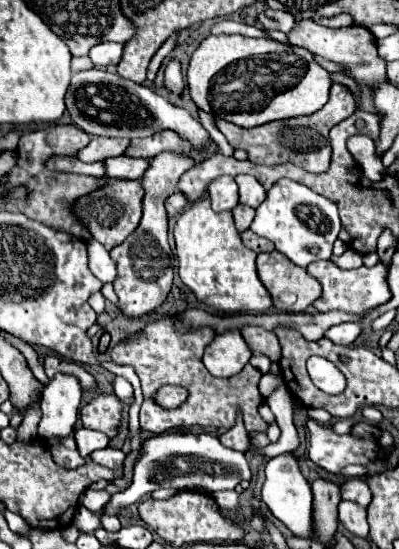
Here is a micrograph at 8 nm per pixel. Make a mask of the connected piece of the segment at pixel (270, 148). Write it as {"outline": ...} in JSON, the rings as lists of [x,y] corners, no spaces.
{"outline":[[[333,84],[331,86],[331,98],[329,102],[317,110],[315,114],[309,116],[297,116],[293,120],[279,120],[273,124],[263,124],[261,128],[237,128],[235,124],[229,124],[221,118],[215,118],[215,126],[219,132],[223,132],[223,136],[227,138],[227,142],[233,148],[243,148],[249,154],[249,160],[253,164],[263,164],[263,166],[275,166],[281,162],[291,162],[297,164],[299,168],[305,168],[307,172],[325,172],[325,168],[329,168],[329,160],[331,160],[331,144],[329,144],[329,130],[339,124],[341,120],[349,118],[355,110],[355,98],[349,92],[347,86],[343,84]]]}

